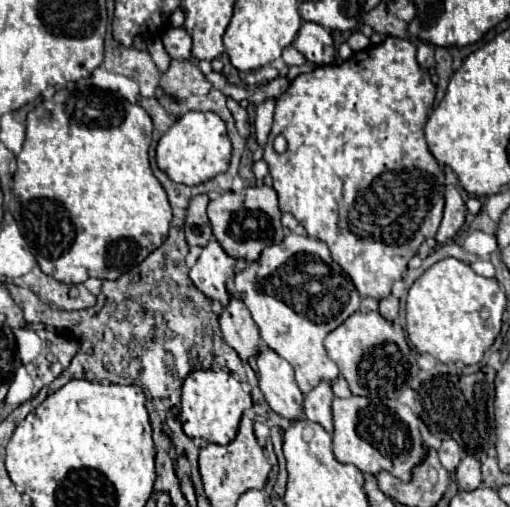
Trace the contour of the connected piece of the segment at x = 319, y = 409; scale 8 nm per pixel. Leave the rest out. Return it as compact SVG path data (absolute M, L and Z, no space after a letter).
M328 381L318 383L304 397L304 415L310 421L318 421L328 433L332 433L332 429L334 429L334 425L332 425L332 409L330 409L332 399L334 399L334 393L332 393L332 387L330 387Z

